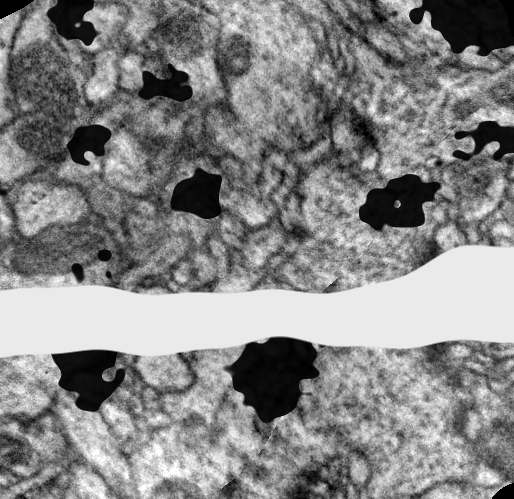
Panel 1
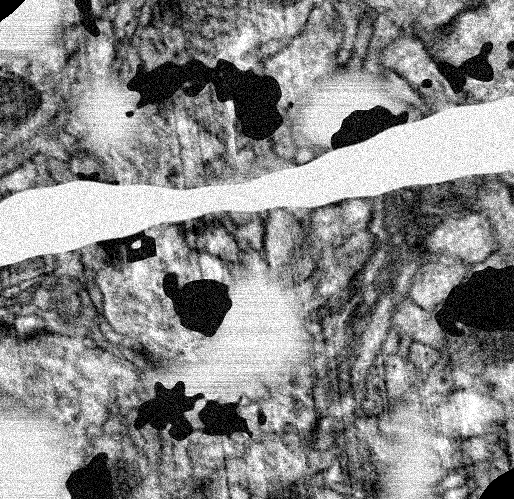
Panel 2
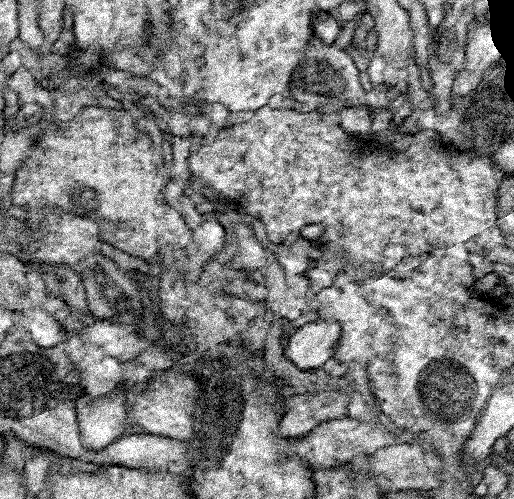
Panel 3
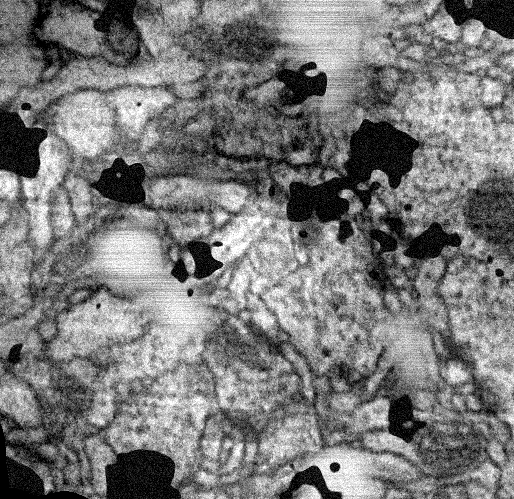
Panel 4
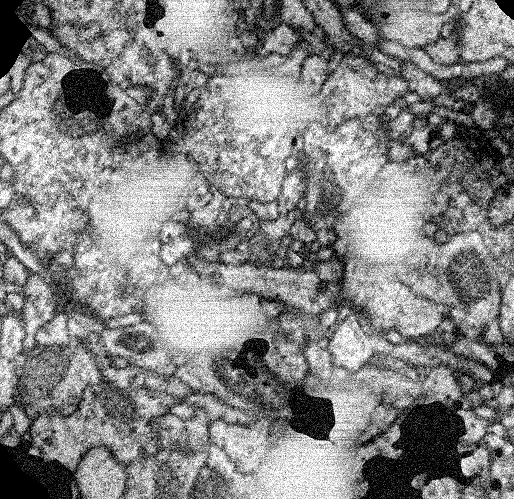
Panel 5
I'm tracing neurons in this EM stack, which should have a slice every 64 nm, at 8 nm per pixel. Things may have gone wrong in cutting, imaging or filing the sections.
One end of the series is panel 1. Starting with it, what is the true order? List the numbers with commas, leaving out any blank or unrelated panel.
1, 3, 2, 5, 4

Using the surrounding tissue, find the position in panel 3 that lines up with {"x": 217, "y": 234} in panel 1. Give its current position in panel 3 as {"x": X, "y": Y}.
{"x": 222, "y": 281}

